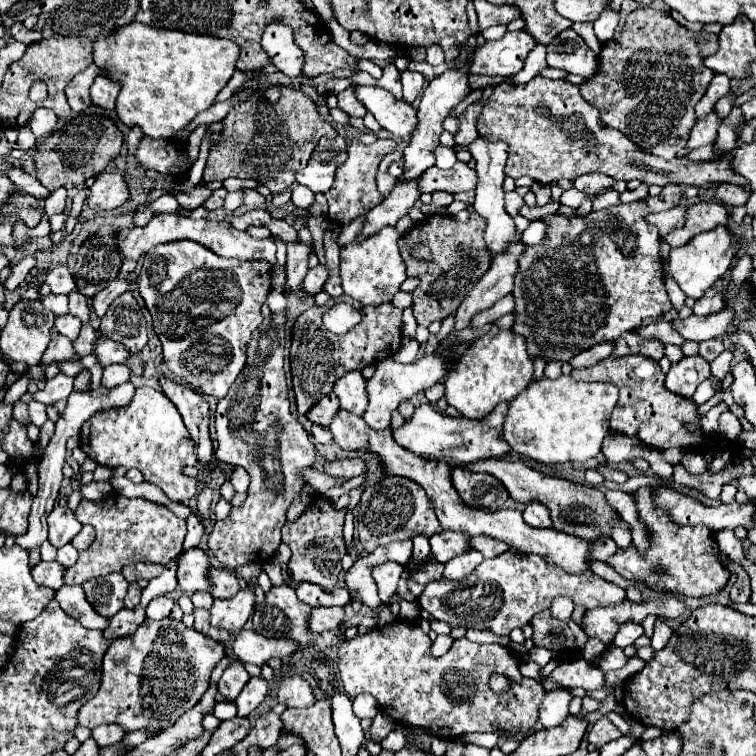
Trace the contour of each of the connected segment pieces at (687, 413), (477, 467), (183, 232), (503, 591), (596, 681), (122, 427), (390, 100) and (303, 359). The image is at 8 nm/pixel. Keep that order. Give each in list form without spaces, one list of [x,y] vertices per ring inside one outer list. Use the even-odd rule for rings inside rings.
[[[625,355],[619,359],[607,357],[591,367],[573,369],[571,377],[575,381],[609,381],[619,389],[617,409],[611,413],[611,419],[609,419],[611,431],[617,431],[617,433],[627,435],[627,437],[637,437],[647,447],[653,447],[659,451],[665,451],[671,447],[693,449],[699,445],[703,445],[703,447],[715,445],[713,439],[705,439],[701,429],[699,429],[699,433],[689,433],[685,429],[687,423],[693,423],[695,419],[699,419],[697,407],[693,405],[691,399],[671,395],[663,387],[665,375],[663,375],[659,363],[653,359],[647,359],[643,355]]]
[[[483,459],[483,461],[475,461],[469,465],[461,465],[467,471],[477,471],[477,473],[489,473],[495,475],[503,487],[507,487],[509,495],[519,501],[519,503],[533,503],[539,501],[549,509],[553,527],[567,533],[567,535],[575,535],[581,539],[595,539],[601,533],[611,533],[609,523],[617,517],[617,511],[613,507],[607,505],[603,493],[595,487],[587,487],[587,485],[579,485],[579,483],[571,483],[559,477],[549,477],[543,475],[527,465],[523,465],[521,461],[505,461],[505,459]]]
[[[155,213],[153,219],[149,221],[147,227],[139,229],[121,229],[117,233],[117,243],[119,243],[119,251],[123,257],[127,259],[139,259],[139,255],[147,253],[149,249],[153,249],[159,243],[171,243],[171,241],[179,241],[179,239],[191,239],[195,243],[201,243],[203,247],[215,251],[215,255],[219,257],[233,257],[233,259],[243,259],[243,261],[259,261],[263,259],[265,263],[275,265],[275,241],[273,237],[267,239],[253,239],[249,233],[245,231],[237,231],[233,229],[227,221],[209,221],[209,219],[189,219],[189,217],[181,217],[175,213]]]
[[[507,551],[493,559],[483,559],[483,563],[471,575],[467,575],[467,579],[451,581],[441,577],[427,583],[417,603],[433,619],[445,621],[449,627],[491,629],[497,635],[509,635],[515,627],[527,625],[539,611],[549,609],[555,595],[567,595],[573,599],[573,603],[595,609],[621,603],[625,599],[625,589],[607,583],[591,571],[571,575],[545,559],[539,559],[537,555]]]
[[[581,657],[563,661],[559,667],[555,667],[543,681],[545,691],[553,689],[585,689],[593,691],[603,687],[603,671],[597,665],[587,663]]]
[[[140,387],[129,405],[120,408],[112,408],[97,412],[87,421],[87,425],[81,429],[81,449],[85,451],[87,457],[91,457],[95,463],[105,465],[105,467],[119,467],[123,465],[125,469],[139,469],[145,477],[147,483],[153,483],[165,491],[165,495],[173,501],[189,501],[197,493],[197,479],[185,477],[183,469],[187,465],[197,465],[197,455],[195,455],[195,443],[183,423],[183,417],[179,411],[173,407],[173,403],[151,387]]]
[[[357,85],[355,97],[363,103],[363,107],[367,107],[369,113],[373,113],[379,125],[387,129],[389,133],[399,135],[399,137],[409,137],[415,131],[417,111],[409,103],[397,101],[383,87]]]
[[[333,299],[325,307],[311,307],[299,315],[293,327],[291,341],[291,375],[293,391],[297,397],[297,411],[305,415],[321,397],[329,395],[333,383],[349,371],[361,371],[365,365],[379,363],[397,353],[401,347],[401,309],[391,303],[377,307],[363,307],[363,319],[345,335],[333,335],[321,323],[321,315],[331,307]]]

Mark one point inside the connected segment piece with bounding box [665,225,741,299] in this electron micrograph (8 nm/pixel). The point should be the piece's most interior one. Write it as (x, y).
(696, 266)

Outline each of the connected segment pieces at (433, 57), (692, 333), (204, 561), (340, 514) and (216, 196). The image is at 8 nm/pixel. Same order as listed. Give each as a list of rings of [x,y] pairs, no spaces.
[[[435,45],[427,47],[427,51],[425,51],[425,61],[427,61],[429,65],[441,65],[441,63],[445,61],[441,47],[435,47]]]
[[[723,309],[721,313],[713,313],[707,317],[691,315],[687,319],[673,319],[671,325],[683,339],[691,339],[691,341],[701,343],[707,339],[715,339],[719,335],[725,335],[731,321],[733,321],[733,311]]]
[[[199,547],[187,549],[177,557],[177,585],[183,593],[209,591],[209,557]]]
[[[321,497],[313,501],[311,507],[295,523],[283,525],[283,543],[287,543],[293,551],[289,559],[289,575],[295,583],[315,583],[327,591],[337,585],[341,573],[341,557],[345,555],[343,543],[343,521],[345,521],[346,508],[333,509],[333,505]]]
[[[221,187],[221,189],[215,189],[213,193],[211,193],[211,197],[203,203],[203,207],[207,209],[207,211],[215,211],[215,209],[221,209],[223,207],[223,201],[225,201],[225,189]]]

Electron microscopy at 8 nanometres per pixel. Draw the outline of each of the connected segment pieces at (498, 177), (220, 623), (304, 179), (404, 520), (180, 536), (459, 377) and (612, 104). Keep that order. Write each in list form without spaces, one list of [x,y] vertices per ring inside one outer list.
[[[477,137],[471,145],[469,145],[469,151],[477,163],[477,195],[475,195],[475,211],[485,219],[487,227],[485,227],[485,243],[487,243],[487,251],[491,251],[491,259],[495,259],[495,255],[499,255],[499,251],[503,251],[503,247],[507,247],[507,243],[519,243],[521,241],[521,233],[517,231],[515,223],[513,223],[513,217],[507,215],[505,207],[503,207],[503,179],[505,179],[505,173],[503,173],[503,167],[505,167],[505,161],[507,161],[507,145],[503,141],[499,143],[489,143],[481,137]]]
[[[243,587],[231,599],[215,599],[211,607],[211,625],[229,633],[237,633],[247,623],[253,607],[255,595],[249,587]]]
[[[343,135],[323,137],[315,145],[307,167],[295,173],[297,183],[309,187],[313,193],[327,193],[333,185],[337,167],[347,159],[347,141]]]
[[[385,477],[363,491],[361,501],[357,505],[357,531],[363,549],[373,551],[377,545],[387,545],[391,541],[401,541],[401,539],[413,539],[415,535],[431,537],[441,529],[423,487],[413,483],[411,479]]]
[[[109,495],[101,501],[81,499],[79,507],[73,511],[79,523],[89,523],[95,527],[95,541],[89,549],[79,553],[73,567],[65,569],[65,585],[83,585],[89,579],[121,571],[129,563],[159,563],[167,565],[183,551],[185,523],[175,517],[165,505],[147,501],[143,497],[127,499],[123,495]]]
[[[497,327],[479,337],[453,369],[455,371],[445,379],[445,399],[467,419],[483,419],[495,405],[515,399],[515,395],[519,395],[533,379],[533,361],[527,355],[525,339],[513,331],[501,331]]]
[[[641,7],[629,13],[619,39],[607,41],[601,47],[597,75],[581,83],[581,95],[599,109],[605,127],[621,131],[641,151],[675,159],[697,121],[695,103],[705,95],[715,75],[703,67],[703,57],[715,51],[717,35],[699,33],[693,37],[667,11]]]

